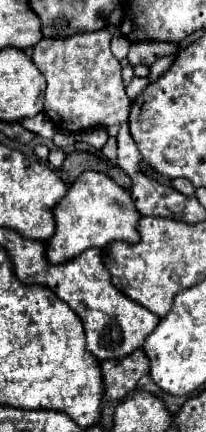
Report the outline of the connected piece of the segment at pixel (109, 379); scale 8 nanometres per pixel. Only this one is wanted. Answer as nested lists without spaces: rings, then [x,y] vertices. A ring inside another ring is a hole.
[[[136,349],[124,359],[102,361],[100,369],[104,381],[104,399],[120,401],[138,385],[144,375],[148,375],[148,357],[142,349]]]

